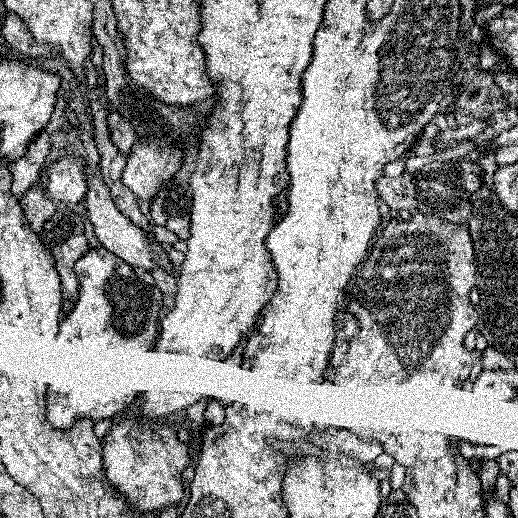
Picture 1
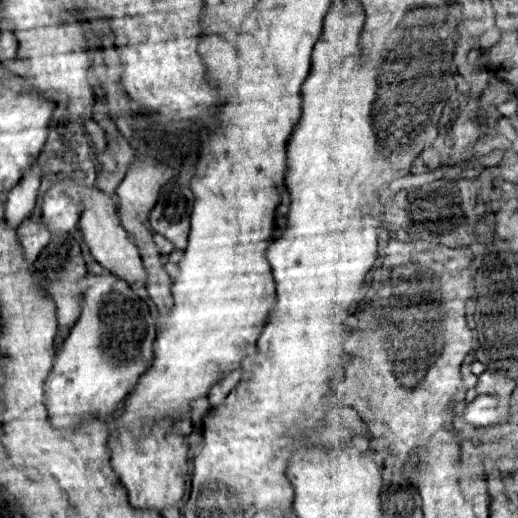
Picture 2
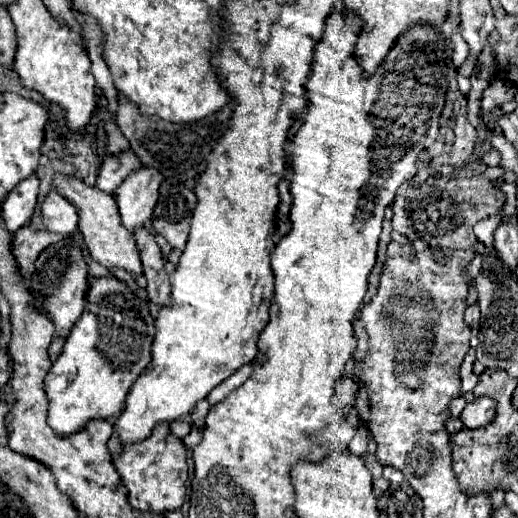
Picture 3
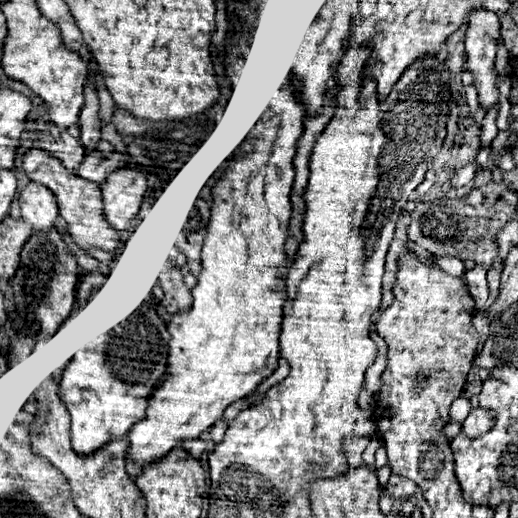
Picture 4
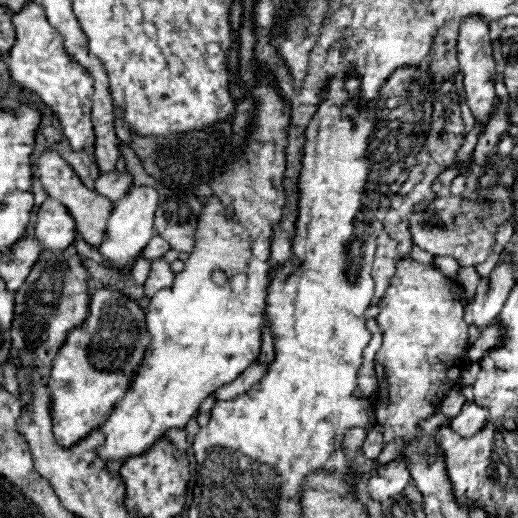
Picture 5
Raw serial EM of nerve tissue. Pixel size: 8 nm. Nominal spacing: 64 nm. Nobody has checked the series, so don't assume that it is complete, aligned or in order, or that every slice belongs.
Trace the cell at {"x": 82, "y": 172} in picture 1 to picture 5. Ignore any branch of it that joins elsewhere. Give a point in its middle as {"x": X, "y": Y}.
{"x": 56, "y": 227}

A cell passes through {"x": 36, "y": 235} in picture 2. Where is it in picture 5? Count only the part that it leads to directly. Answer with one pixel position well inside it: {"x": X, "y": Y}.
{"x": 13, "y": 266}

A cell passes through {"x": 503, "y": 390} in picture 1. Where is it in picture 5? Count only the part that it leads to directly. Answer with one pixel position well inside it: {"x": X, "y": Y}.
{"x": 472, "y": 420}

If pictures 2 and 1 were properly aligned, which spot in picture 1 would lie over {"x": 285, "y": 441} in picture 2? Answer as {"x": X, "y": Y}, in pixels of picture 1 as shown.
{"x": 282, "y": 460}

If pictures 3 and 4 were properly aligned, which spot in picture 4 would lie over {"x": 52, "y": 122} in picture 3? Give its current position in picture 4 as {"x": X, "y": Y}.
{"x": 38, "y": 111}

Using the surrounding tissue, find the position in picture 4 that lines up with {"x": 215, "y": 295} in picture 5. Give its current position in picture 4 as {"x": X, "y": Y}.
{"x": 234, "y": 310}

